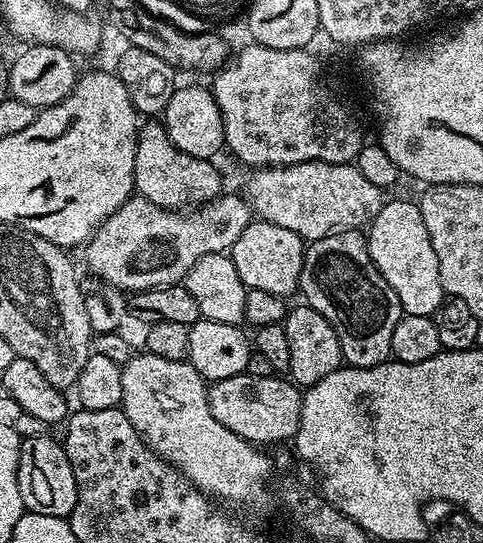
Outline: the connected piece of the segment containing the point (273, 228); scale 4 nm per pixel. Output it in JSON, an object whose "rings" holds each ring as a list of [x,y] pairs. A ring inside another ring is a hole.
{"rings":[[[253,221],[237,237],[231,246],[230,257],[241,281],[249,289],[265,289],[265,293],[291,297],[299,291],[299,278],[303,273],[303,253],[305,240],[297,237],[290,229],[281,229],[281,225],[273,225],[262,221]]]}

